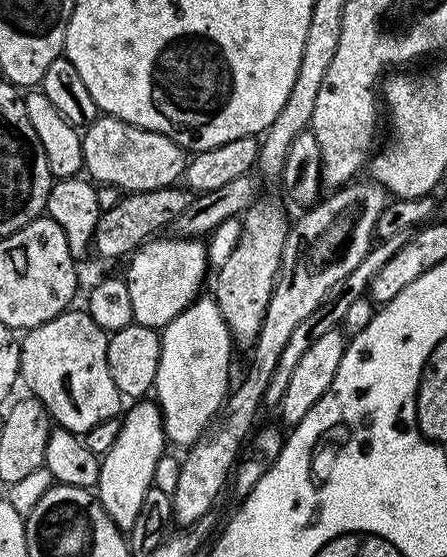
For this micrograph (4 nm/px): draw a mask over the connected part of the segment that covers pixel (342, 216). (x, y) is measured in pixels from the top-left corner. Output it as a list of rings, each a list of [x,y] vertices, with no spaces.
[[[352,181],[338,187],[328,196],[320,197],[310,210],[302,211],[299,219],[287,231],[283,259],[279,265],[279,276],[275,279],[273,296],[261,324],[261,332],[255,345],[250,347],[251,367],[247,375],[228,393],[223,409],[211,419],[210,426],[191,443],[181,458],[181,476],[177,480],[177,492],[170,494],[173,504],[173,522],[176,527],[192,526],[201,516],[212,513],[215,501],[223,489],[228,489],[229,479],[241,457],[241,451],[256,425],[255,417],[263,406],[265,388],[273,380],[277,360],[281,360],[281,351],[289,344],[289,336],[297,329],[297,324],[325,300],[329,288],[337,284],[365,256],[373,245],[375,225],[381,212],[387,207],[389,195],[378,182]]]

